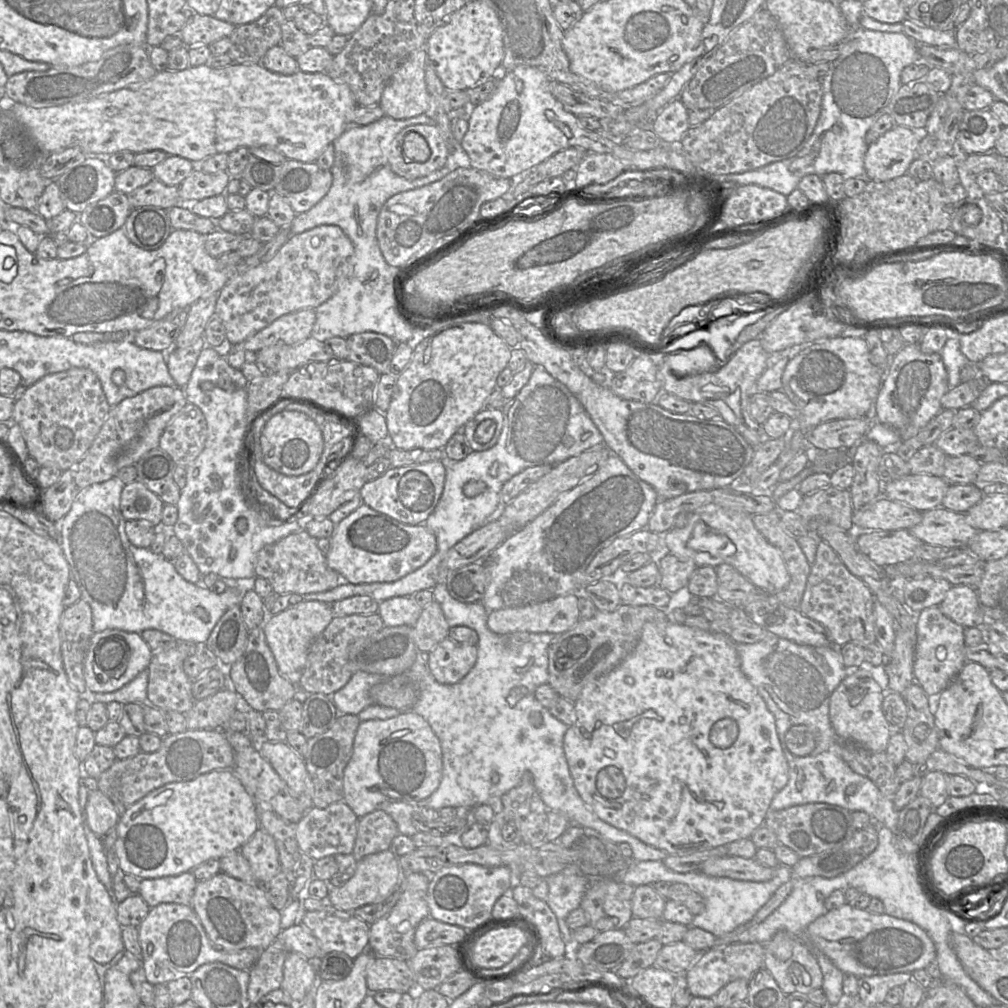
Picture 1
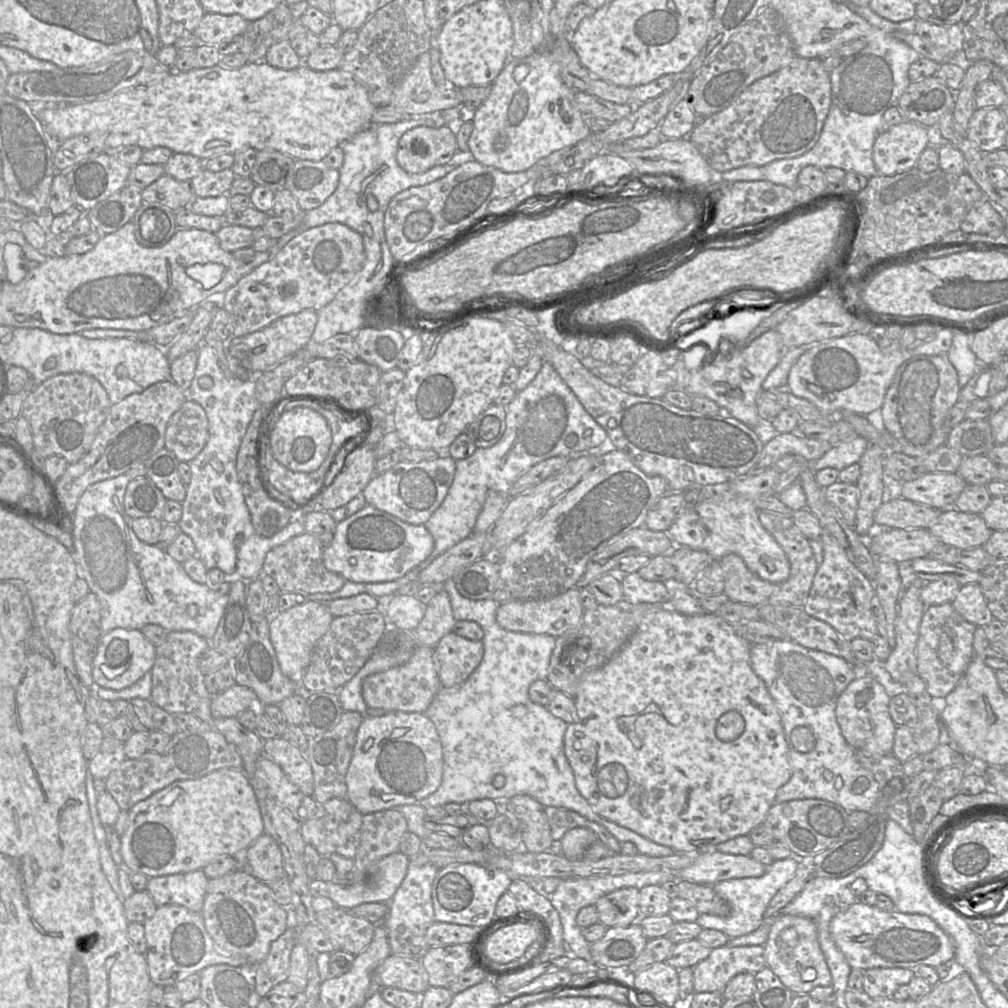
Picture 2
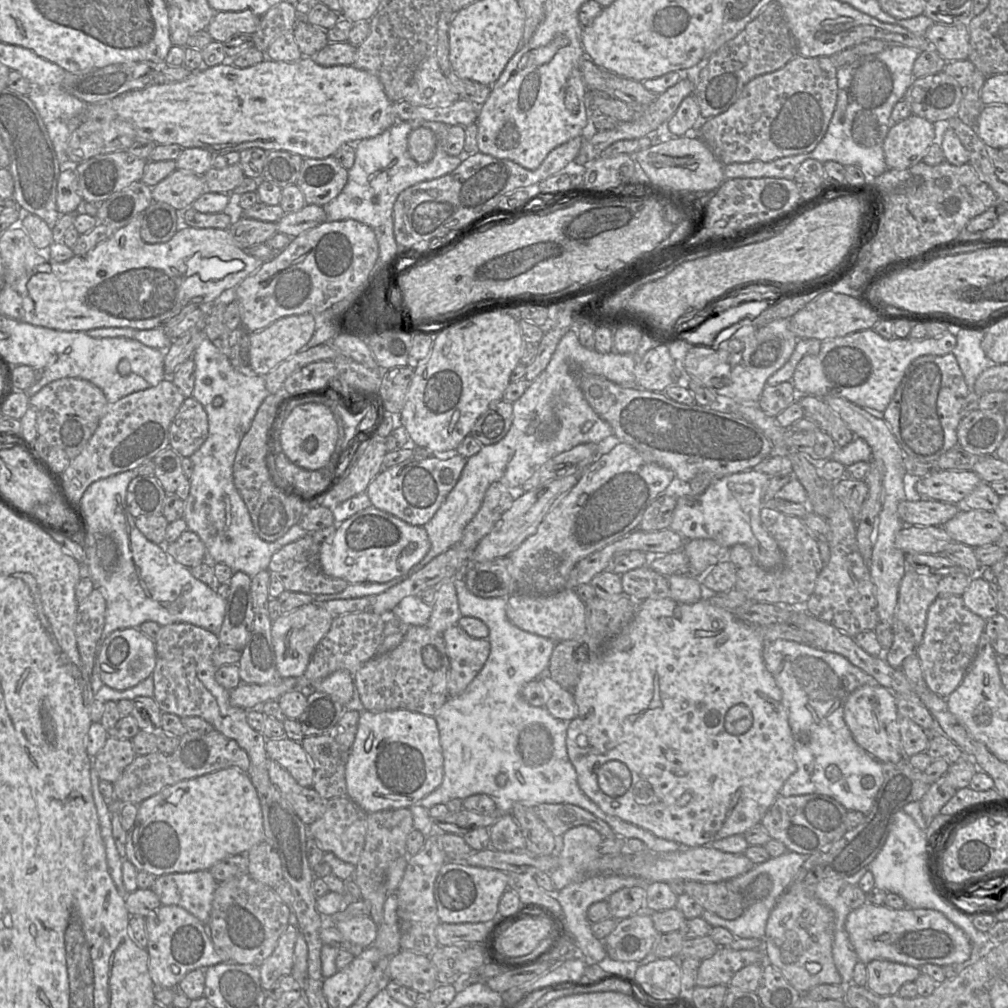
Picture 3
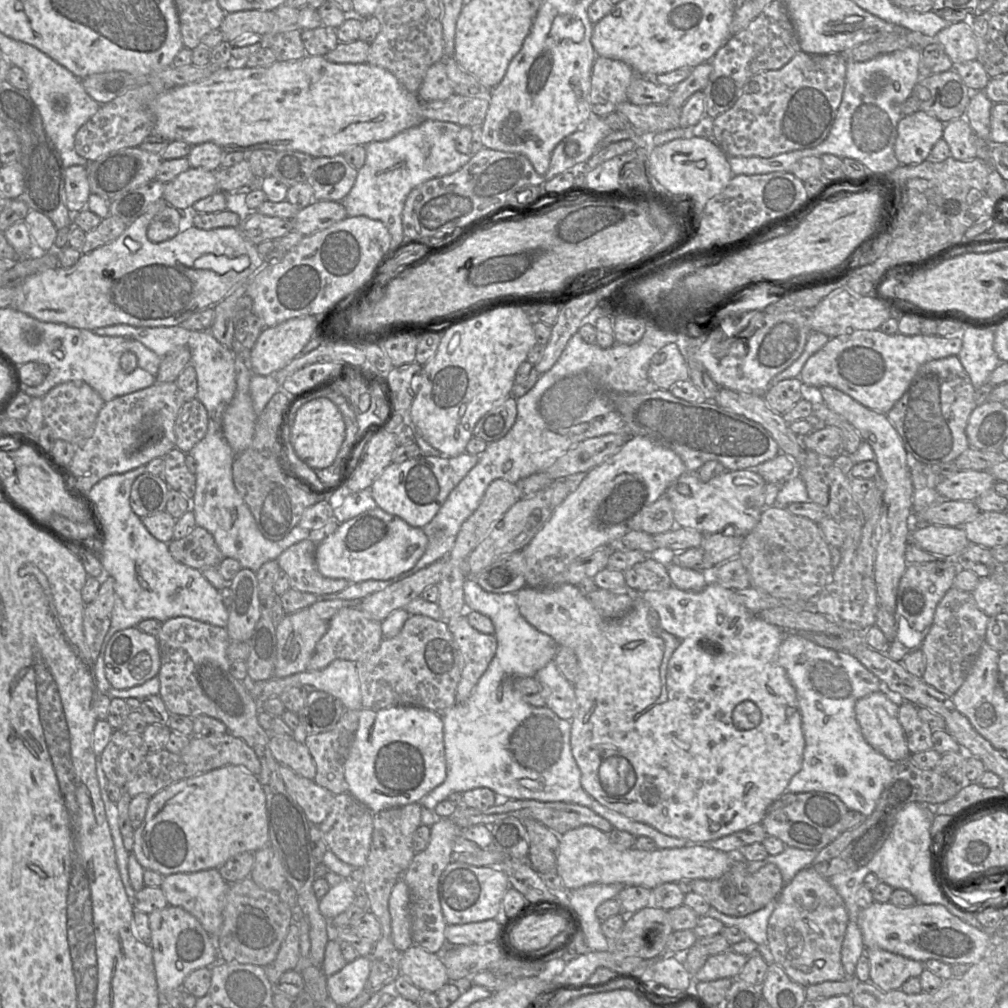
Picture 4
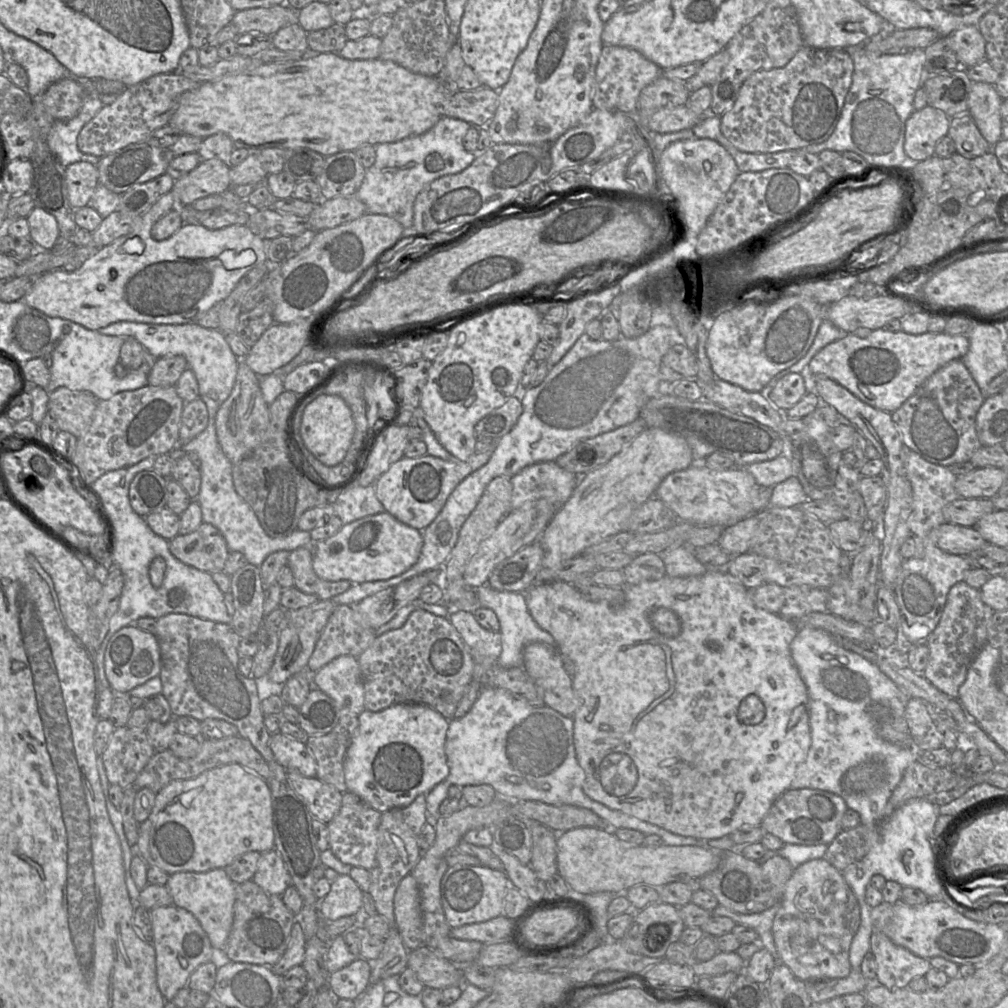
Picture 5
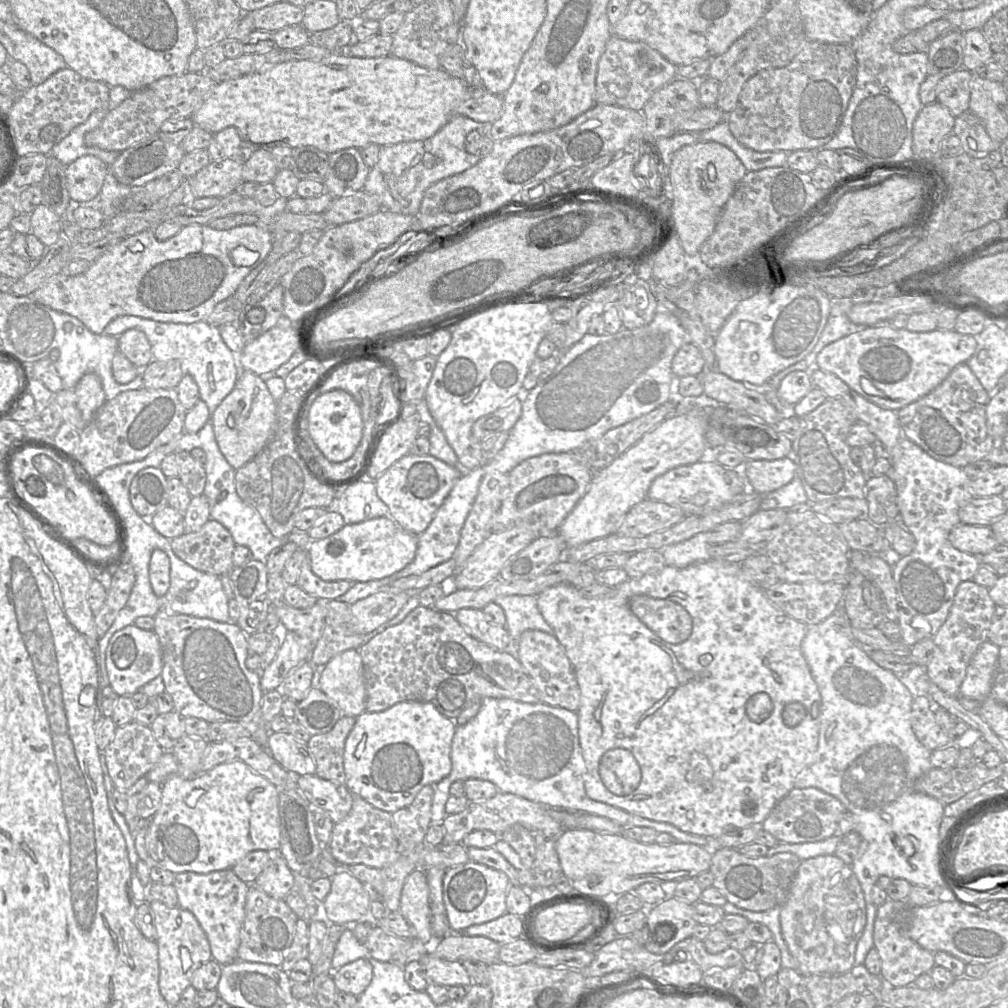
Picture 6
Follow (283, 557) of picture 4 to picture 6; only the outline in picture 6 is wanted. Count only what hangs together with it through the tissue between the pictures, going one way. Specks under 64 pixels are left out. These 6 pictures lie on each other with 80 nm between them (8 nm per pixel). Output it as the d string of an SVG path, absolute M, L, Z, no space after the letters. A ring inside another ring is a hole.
M308 554L307 558L302 562L300 575L297 580L298 586L317 599L339 598L350 589L352 583L349 580L322 580L312 572Z

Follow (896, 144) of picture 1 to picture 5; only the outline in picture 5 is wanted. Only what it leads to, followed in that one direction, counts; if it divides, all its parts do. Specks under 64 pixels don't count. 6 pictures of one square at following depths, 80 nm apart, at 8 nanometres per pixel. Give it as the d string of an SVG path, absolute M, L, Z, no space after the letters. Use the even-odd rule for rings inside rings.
M930 105L914 110L905 124L907 156L919 162L935 155L936 145L948 135L950 119L942 110Z

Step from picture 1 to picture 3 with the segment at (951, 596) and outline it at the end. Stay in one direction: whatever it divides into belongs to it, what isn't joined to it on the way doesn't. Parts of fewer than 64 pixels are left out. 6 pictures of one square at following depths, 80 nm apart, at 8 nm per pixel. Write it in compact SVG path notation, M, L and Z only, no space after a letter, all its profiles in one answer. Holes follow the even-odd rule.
M979 575L972 577L961 598L967 609L986 621L999 614L989 583Z

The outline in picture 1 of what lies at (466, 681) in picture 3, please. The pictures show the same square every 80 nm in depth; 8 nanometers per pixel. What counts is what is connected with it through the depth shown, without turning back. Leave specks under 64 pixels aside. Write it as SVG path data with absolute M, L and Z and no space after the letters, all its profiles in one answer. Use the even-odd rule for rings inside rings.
M447 637L423 655L435 680L443 685L452 685L463 679L475 665L477 646Z

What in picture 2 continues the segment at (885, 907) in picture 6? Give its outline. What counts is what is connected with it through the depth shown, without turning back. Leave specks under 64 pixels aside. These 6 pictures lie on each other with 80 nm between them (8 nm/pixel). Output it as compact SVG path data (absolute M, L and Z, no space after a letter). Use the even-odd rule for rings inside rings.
M870 968L864 971L863 991L873 998L889 998L900 985L908 984L914 976L911 968Z

